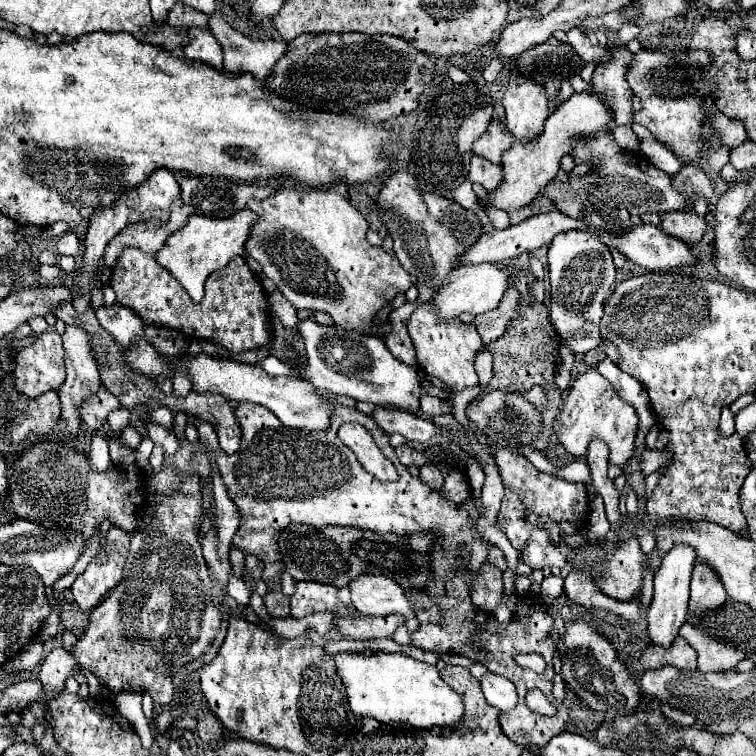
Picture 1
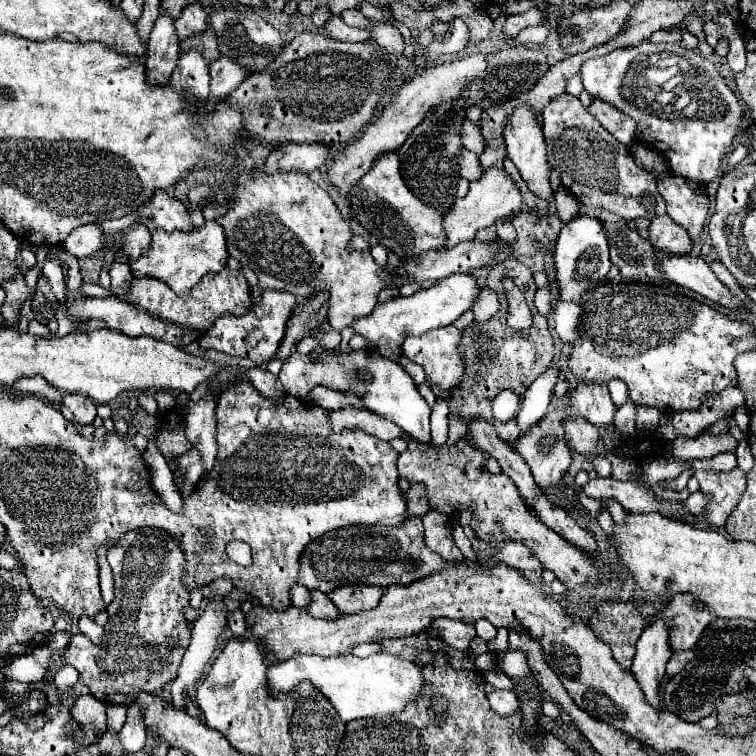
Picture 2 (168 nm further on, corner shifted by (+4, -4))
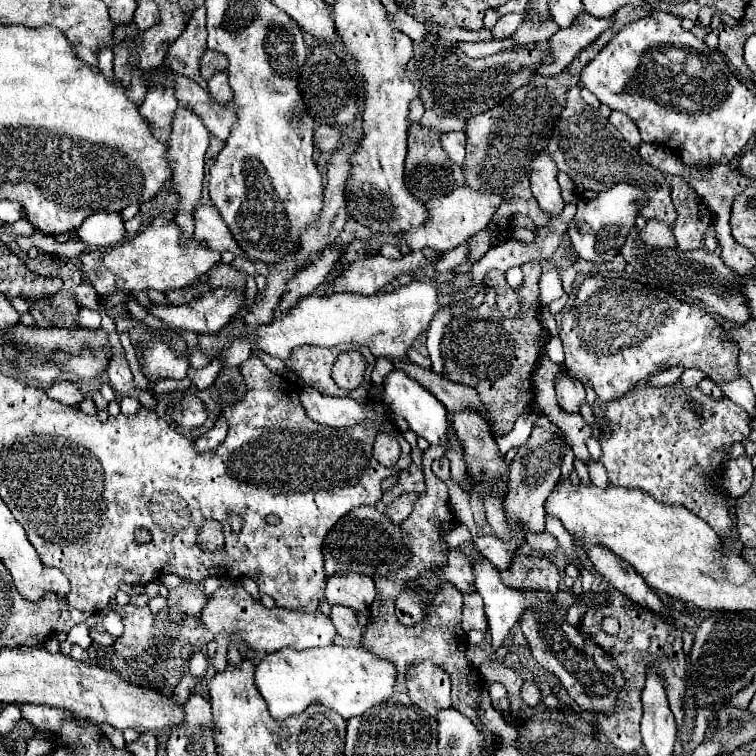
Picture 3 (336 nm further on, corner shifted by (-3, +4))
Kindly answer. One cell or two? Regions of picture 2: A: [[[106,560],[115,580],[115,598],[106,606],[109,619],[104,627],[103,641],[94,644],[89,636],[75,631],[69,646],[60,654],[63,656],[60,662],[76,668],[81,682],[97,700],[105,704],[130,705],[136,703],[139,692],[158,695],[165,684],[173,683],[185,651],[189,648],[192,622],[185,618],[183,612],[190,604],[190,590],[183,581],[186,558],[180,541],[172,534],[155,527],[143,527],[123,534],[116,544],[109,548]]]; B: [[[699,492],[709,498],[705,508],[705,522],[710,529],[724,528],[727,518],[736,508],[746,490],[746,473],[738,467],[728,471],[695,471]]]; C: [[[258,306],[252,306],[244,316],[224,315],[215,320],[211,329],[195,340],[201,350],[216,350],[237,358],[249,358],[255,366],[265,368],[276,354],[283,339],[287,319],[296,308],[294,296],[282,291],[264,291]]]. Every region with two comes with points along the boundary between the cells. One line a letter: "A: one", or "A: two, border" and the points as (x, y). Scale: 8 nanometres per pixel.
A: one
B: one
C: one

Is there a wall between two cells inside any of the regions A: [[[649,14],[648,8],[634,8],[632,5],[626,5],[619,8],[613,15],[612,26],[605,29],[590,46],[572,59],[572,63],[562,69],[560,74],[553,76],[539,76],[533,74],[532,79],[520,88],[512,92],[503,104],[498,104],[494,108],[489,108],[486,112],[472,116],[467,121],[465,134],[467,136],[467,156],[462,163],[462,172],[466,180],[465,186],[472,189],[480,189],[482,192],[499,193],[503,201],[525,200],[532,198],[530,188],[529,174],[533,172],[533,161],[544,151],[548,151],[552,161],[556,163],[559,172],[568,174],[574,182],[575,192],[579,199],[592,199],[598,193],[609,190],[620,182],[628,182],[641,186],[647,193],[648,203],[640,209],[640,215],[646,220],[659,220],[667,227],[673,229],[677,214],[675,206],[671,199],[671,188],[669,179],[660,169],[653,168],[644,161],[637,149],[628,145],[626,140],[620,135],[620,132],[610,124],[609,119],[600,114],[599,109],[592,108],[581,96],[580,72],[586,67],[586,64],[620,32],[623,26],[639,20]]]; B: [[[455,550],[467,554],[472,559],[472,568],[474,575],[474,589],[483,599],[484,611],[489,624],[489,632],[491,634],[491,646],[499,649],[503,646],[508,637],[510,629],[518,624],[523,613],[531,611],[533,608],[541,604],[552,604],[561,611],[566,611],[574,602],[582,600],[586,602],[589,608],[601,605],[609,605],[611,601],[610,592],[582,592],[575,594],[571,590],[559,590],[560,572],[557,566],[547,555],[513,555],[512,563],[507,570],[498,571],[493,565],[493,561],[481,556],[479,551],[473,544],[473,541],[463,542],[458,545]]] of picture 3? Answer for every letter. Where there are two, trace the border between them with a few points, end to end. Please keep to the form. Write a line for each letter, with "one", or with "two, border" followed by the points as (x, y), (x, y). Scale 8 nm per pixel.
A: two, border (578, 85), (573, 85), (566, 92), (563, 110), (552, 125), (547, 150)
B: two, border (499, 571), (500, 578), (508, 586), (535, 588), (551, 592), (558, 591)

